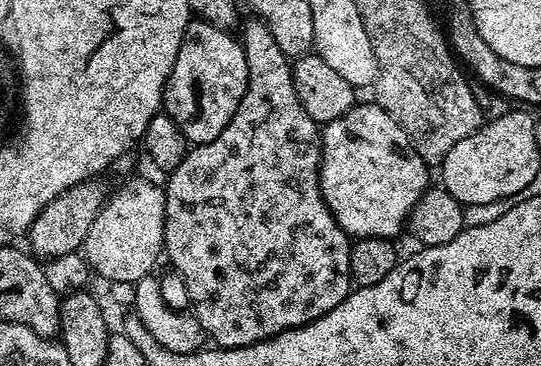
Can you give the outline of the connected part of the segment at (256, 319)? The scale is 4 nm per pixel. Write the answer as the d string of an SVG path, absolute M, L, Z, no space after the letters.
M249 17L249 22L243 23L244 34L242 41L246 52L246 64L248 65L248 87L226 128L214 140L193 145L188 154L168 175L168 182L164 186L164 250L166 258L172 261L171 269L182 276L182 280L188 289L188 300L191 313L195 314L202 324L205 335L212 338L217 347L238 348L265 342L273 338L275 334L286 332L290 328L305 326L308 322L318 320L330 308L342 304L342 300L350 293L350 236L334 220L330 208L324 203L324 197L320 191L320 140L318 137L318 124L302 108L298 100L298 92L294 88L292 79L292 62L288 55L278 48L274 36L270 36L270 28L261 22L259 18Z

